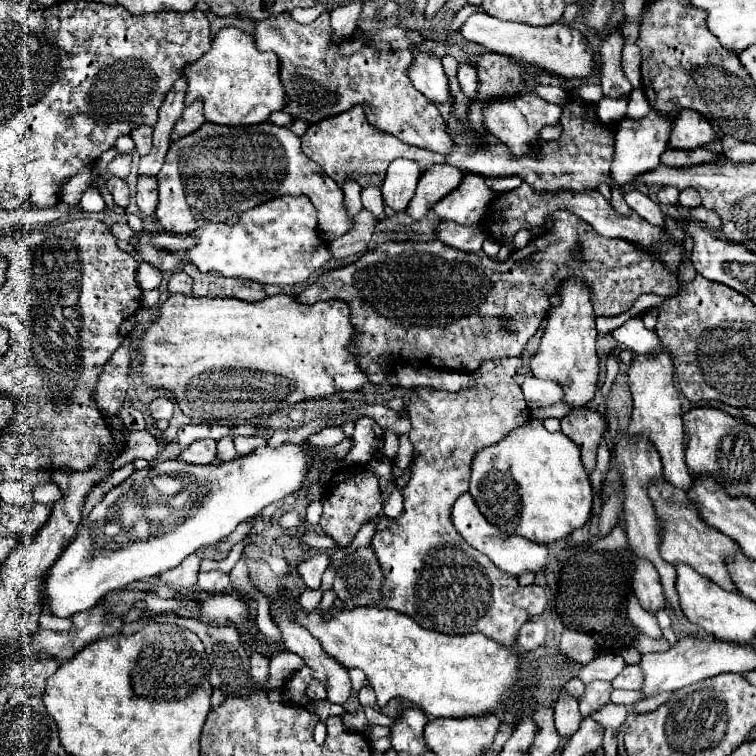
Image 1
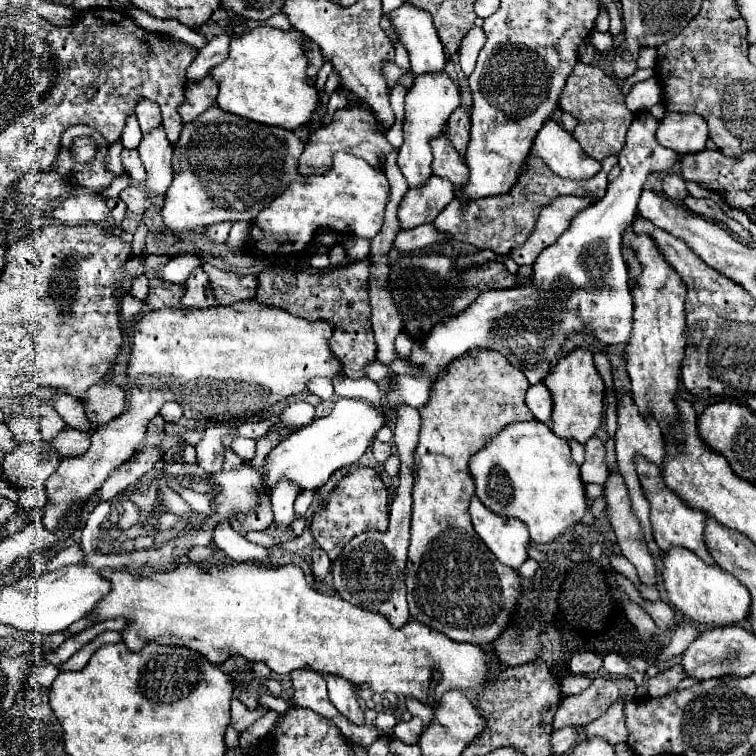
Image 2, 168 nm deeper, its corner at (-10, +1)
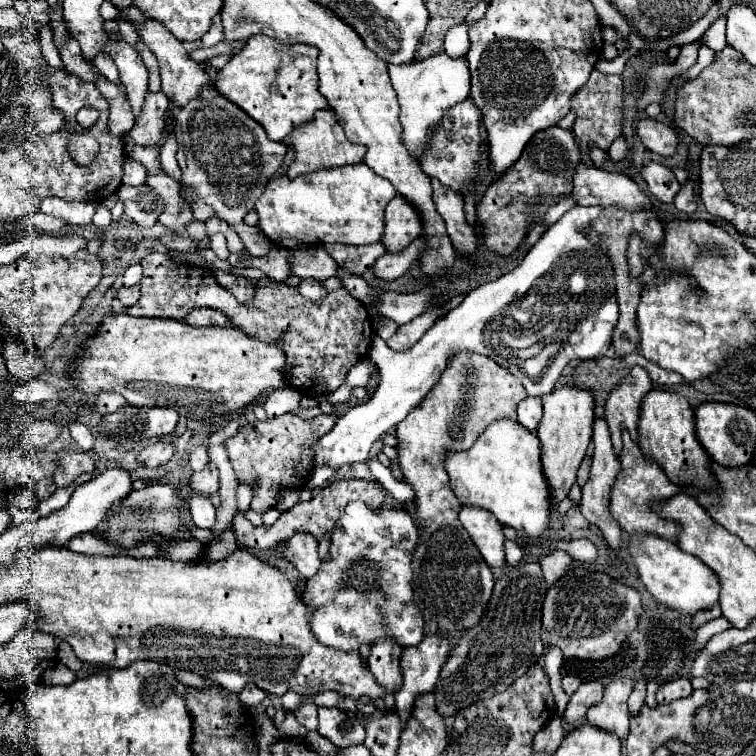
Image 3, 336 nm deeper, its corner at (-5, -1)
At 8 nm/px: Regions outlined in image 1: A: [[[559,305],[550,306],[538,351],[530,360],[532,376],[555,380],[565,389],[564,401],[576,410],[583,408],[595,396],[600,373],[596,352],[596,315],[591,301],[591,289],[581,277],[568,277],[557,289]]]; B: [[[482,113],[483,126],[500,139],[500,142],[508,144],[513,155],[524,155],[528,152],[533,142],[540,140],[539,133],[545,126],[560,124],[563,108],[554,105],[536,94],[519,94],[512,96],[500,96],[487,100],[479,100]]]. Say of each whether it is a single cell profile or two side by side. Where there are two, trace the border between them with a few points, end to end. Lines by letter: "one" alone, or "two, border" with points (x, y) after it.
A: one
B: one

